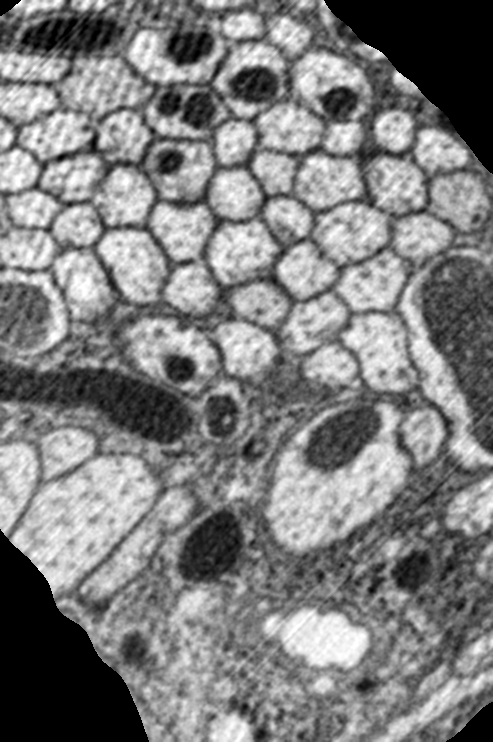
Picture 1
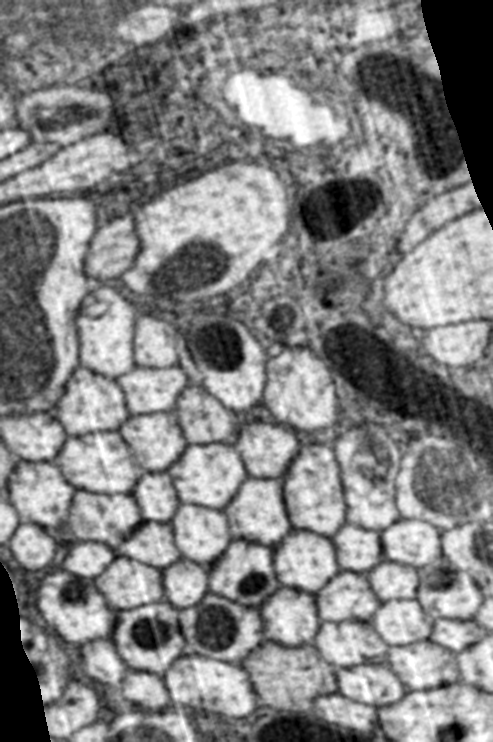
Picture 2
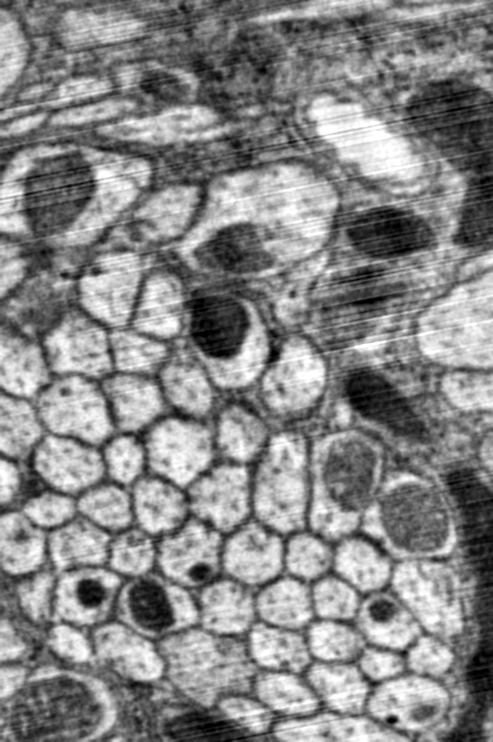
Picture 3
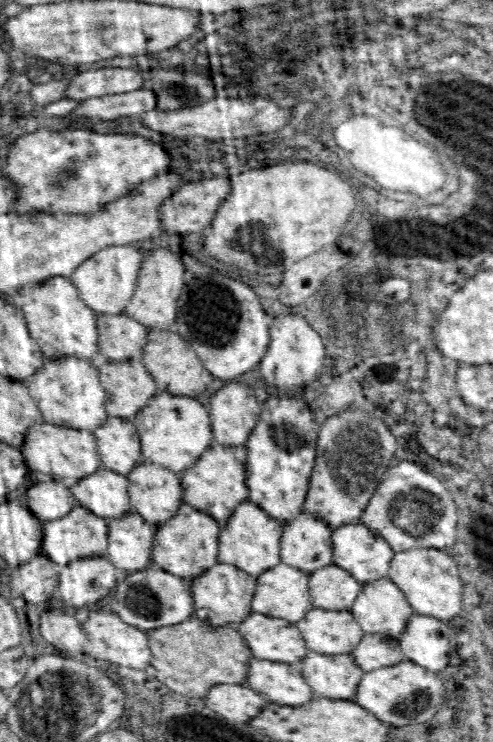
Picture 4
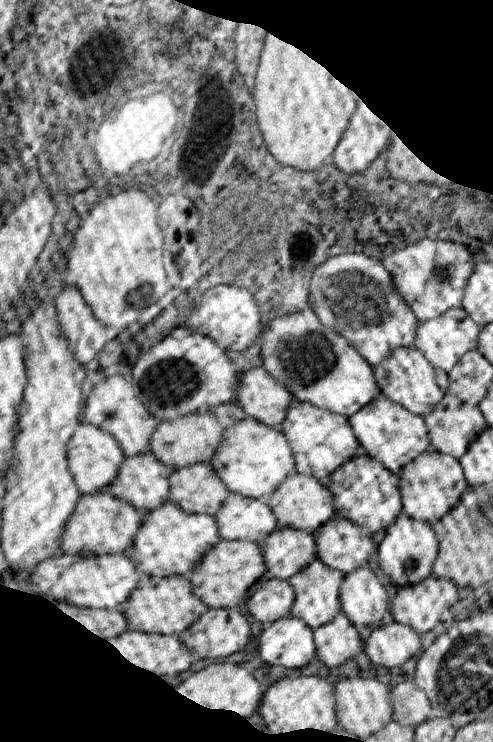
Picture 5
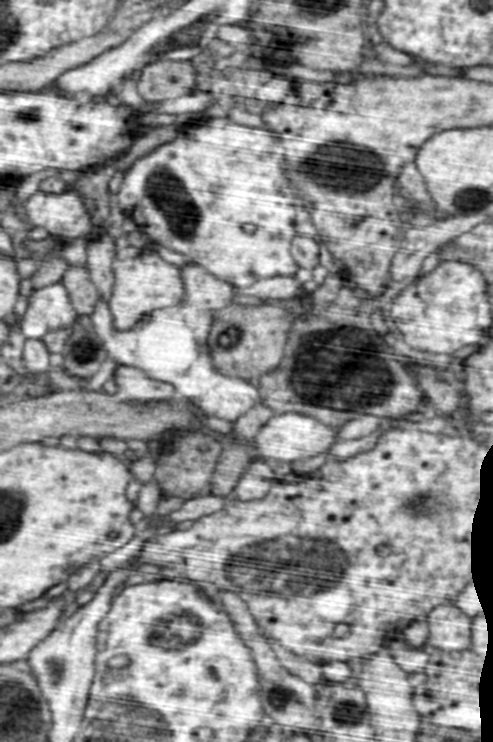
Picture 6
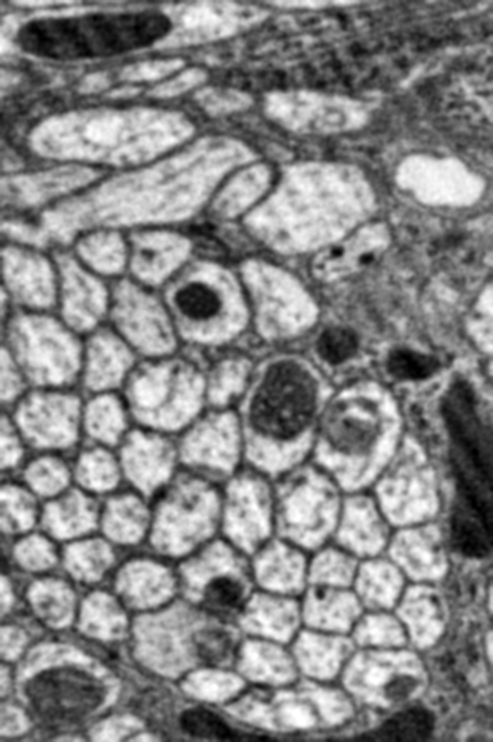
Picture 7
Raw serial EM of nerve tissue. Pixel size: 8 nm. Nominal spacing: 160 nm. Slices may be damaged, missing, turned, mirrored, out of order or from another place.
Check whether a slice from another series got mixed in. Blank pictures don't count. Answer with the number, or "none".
6

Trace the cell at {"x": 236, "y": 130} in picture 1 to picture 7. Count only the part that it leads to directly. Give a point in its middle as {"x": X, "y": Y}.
{"x": 125, "y": 521}

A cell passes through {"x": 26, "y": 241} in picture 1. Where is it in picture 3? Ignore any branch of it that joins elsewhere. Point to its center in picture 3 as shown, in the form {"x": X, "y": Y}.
{"x": 358, "y": 561}

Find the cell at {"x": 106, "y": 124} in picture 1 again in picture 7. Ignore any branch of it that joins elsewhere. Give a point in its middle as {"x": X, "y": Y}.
{"x": 220, "y": 578}

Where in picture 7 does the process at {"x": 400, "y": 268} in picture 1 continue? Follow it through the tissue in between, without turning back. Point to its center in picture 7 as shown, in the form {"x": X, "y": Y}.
{"x": 32, "y": 280}

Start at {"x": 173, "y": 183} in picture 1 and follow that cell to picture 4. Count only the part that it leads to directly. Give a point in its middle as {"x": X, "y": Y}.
{"x": 187, "y": 546}

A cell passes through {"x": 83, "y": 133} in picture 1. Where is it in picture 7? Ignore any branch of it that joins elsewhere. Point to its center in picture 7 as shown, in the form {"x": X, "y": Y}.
{"x": 279, "y": 619}

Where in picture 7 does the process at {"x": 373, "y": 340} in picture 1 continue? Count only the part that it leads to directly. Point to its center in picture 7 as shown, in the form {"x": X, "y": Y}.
{"x": 106, "y": 252}

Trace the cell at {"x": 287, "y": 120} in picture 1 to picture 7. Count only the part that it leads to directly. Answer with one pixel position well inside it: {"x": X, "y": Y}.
{"x": 76, "y": 515}

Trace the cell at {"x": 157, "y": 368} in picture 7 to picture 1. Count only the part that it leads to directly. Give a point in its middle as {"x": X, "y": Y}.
{"x": 236, "y": 253}

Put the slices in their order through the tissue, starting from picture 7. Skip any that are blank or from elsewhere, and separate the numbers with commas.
7, 5, 4, 3, 2, 1

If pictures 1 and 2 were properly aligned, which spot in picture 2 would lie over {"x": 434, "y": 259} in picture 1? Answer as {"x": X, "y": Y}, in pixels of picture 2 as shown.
{"x": 34, "y": 423}

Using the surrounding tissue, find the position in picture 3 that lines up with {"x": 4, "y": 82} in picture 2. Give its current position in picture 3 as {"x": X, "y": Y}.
{"x": 79, "y": 33}

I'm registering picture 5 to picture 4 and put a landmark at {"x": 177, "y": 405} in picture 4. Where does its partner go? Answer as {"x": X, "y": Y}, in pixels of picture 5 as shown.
{"x": 249, "y": 448}

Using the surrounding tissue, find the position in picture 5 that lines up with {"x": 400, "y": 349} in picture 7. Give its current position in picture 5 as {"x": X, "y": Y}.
{"x": 290, "y": 222}

